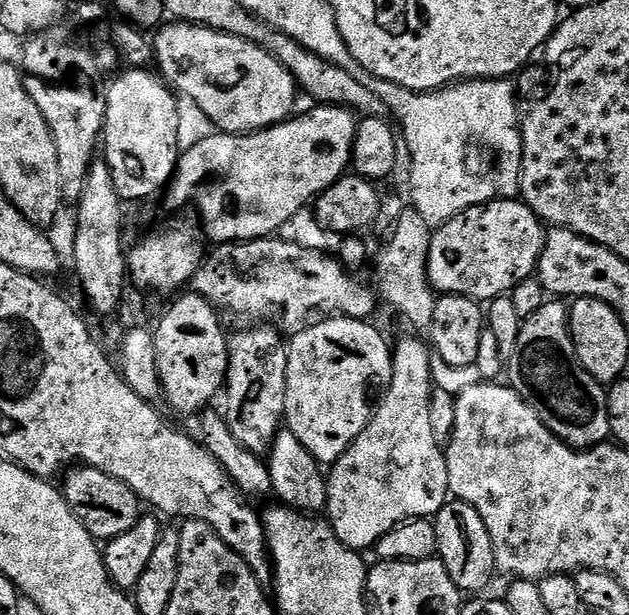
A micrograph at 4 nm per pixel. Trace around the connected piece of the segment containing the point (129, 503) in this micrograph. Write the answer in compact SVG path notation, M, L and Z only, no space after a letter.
M75 465L67 469L64 474L66 483L61 483L62 495L66 498L68 508L88 528L88 532L95 540L109 540L116 536L124 536L128 528L132 528L138 523L138 519L143 517L144 506L136 492L128 488L116 476L100 472L91 466Z

